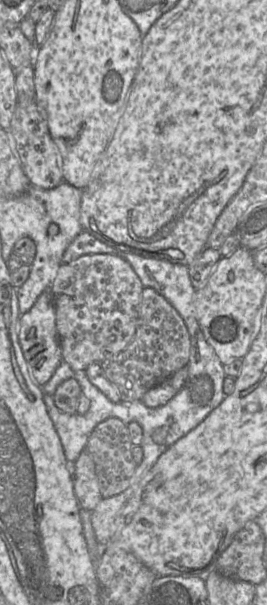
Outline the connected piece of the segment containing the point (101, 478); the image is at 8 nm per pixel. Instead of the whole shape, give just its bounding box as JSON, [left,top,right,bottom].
[85,417,136,498]

